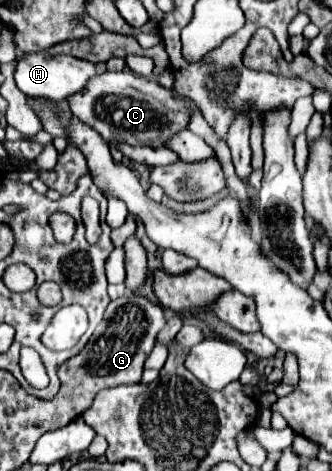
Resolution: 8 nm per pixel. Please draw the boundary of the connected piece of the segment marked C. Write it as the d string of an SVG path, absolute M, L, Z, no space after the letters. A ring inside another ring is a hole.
M101 72L87 82L81 94L73 94L67 102L73 116L95 128L107 142L119 140L133 146L163 146L165 140L183 130L189 120L189 108L183 102L175 102L167 88L133 72Z

